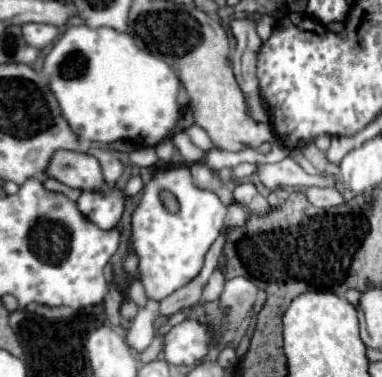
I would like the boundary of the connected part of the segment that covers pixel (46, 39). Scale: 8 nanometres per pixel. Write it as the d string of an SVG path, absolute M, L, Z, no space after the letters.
M22 24L22 34L30 46L42 50L44 46L48 46L56 38L58 28L46 26L46 24Z

